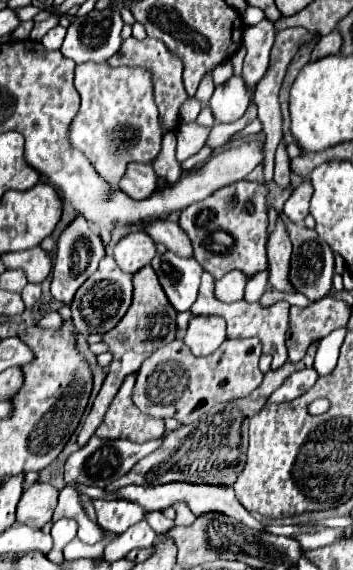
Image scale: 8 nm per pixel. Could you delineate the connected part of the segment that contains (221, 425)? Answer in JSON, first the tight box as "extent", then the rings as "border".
{"extent":[107,342,317,492],"border":[[[317,342],[311,344],[311,348],[307,350],[305,358],[301,362],[295,364],[283,364],[279,370],[271,370],[265,374],[261,386],[251,392],[245,398],[227,402],[227,404],[217,404],[213,406],[201,420],[195,420],[193,424],[181,426],[177,430],[173,430],[163,446],[159,450],[155,450],[153,454],[149,454],[147,458],[139,460],[133,470],[111,482],[107,486],[109,492],[135,484],[135,486],[157,486],[157,484],[169,484],[169,482],[189,482],[189,484],[235,484],[235,480],[239,478],[239,468],[243,468],[243,460],[247,460],[247,430],[249,430],[249,418],[259,412],[259,408],[263,408],[263,404],[267,402],[267,398],[283,384],[283,380],[295,372],[295,370],[303,370],[303,368],[311,368],[313,366],[313,358],[315,358],[315,350],[317,350]]]}

